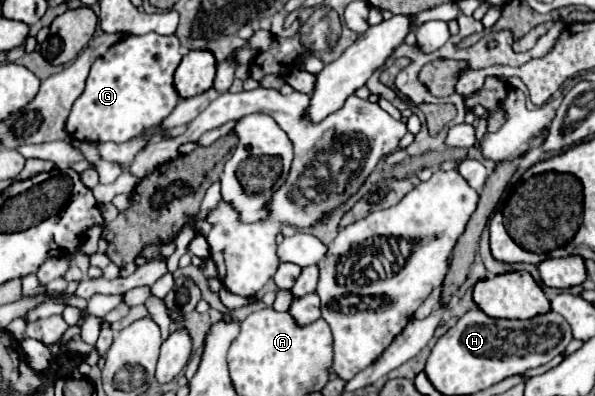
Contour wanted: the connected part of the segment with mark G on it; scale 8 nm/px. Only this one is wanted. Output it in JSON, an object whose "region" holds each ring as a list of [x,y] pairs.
{"region":[[[146,33],[140,37],[124,37],[116,45],[112,45],[102,57],[98,57],[92,65],[92,81],[86,81],[86,89],[80,99],[74,103],[74,113],[68,117],[68,133],[78,141],[114,141],[124,143],[132,137],[138,137],[144,129],[158,125],[180,101],[172,77],[180,63],[180,41],[176,35],[156,35]]]}

